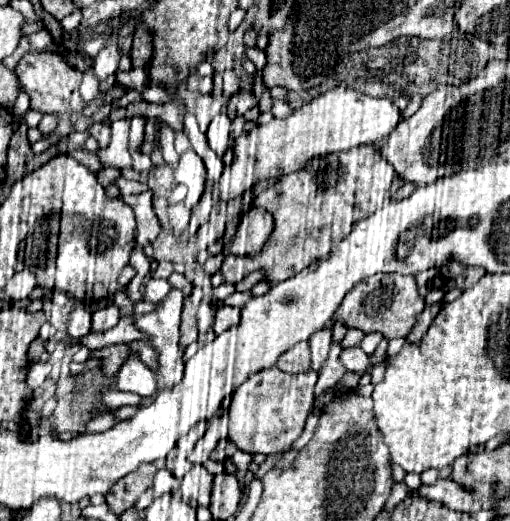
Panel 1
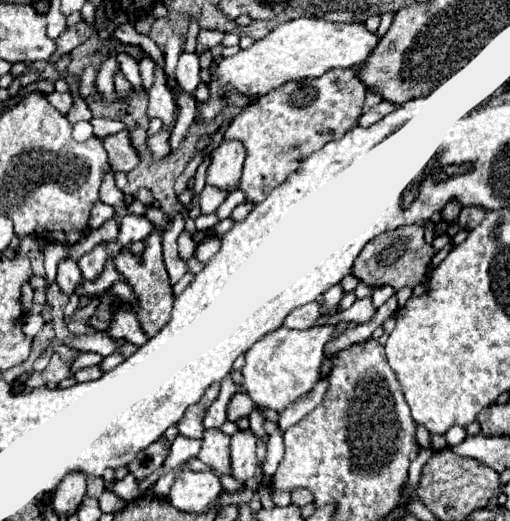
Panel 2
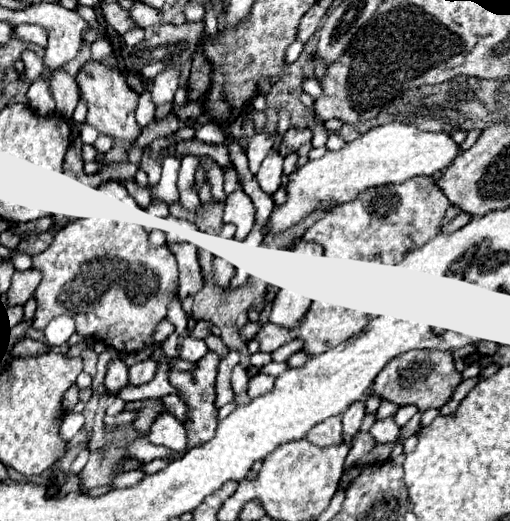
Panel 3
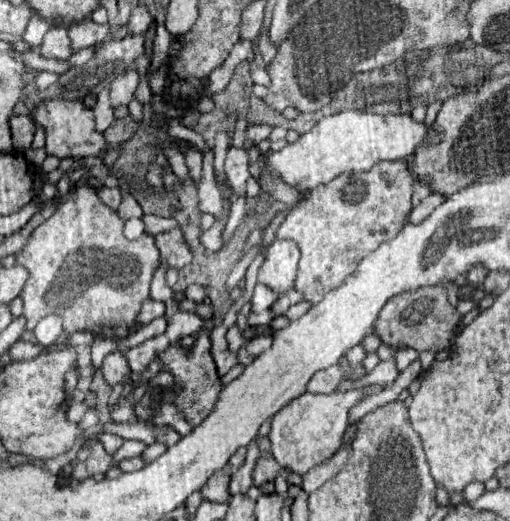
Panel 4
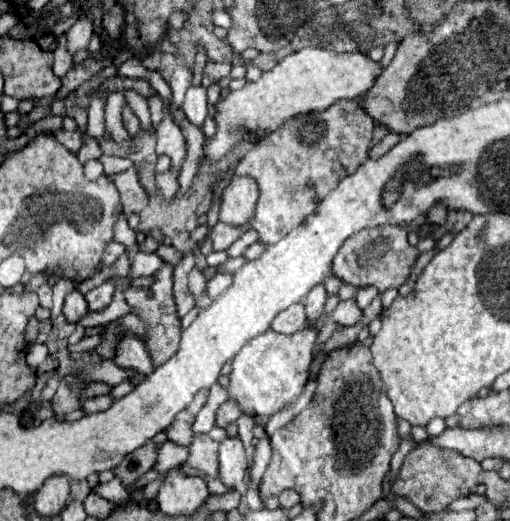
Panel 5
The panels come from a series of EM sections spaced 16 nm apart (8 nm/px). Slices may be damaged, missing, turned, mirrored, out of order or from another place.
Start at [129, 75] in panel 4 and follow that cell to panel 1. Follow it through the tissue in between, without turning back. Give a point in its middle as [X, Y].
[108, 62]

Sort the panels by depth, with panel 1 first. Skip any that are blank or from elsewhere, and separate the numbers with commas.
1, 3, 5, 2, 4

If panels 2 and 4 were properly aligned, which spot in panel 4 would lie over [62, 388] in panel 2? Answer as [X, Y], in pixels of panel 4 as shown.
[108, 480]

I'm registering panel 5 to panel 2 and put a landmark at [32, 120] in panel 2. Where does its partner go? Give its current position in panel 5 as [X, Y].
[43, 159]

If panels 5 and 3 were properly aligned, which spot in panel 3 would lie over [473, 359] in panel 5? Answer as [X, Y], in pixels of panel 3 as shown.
[505, 483]

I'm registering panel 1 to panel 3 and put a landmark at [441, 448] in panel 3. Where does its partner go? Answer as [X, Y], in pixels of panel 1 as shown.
[409, 379]

